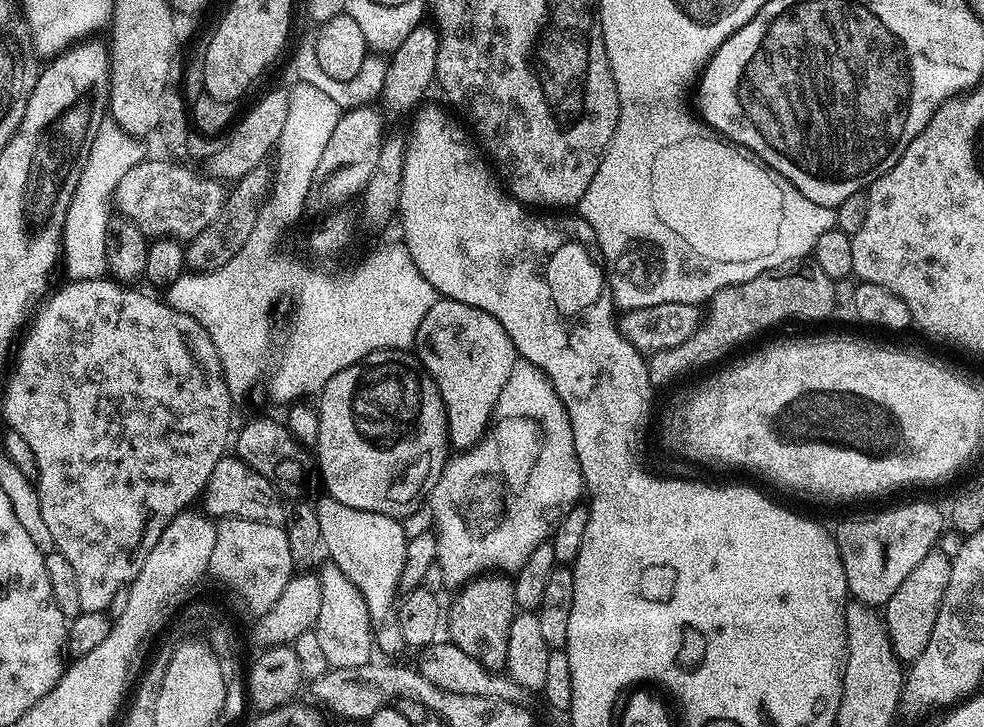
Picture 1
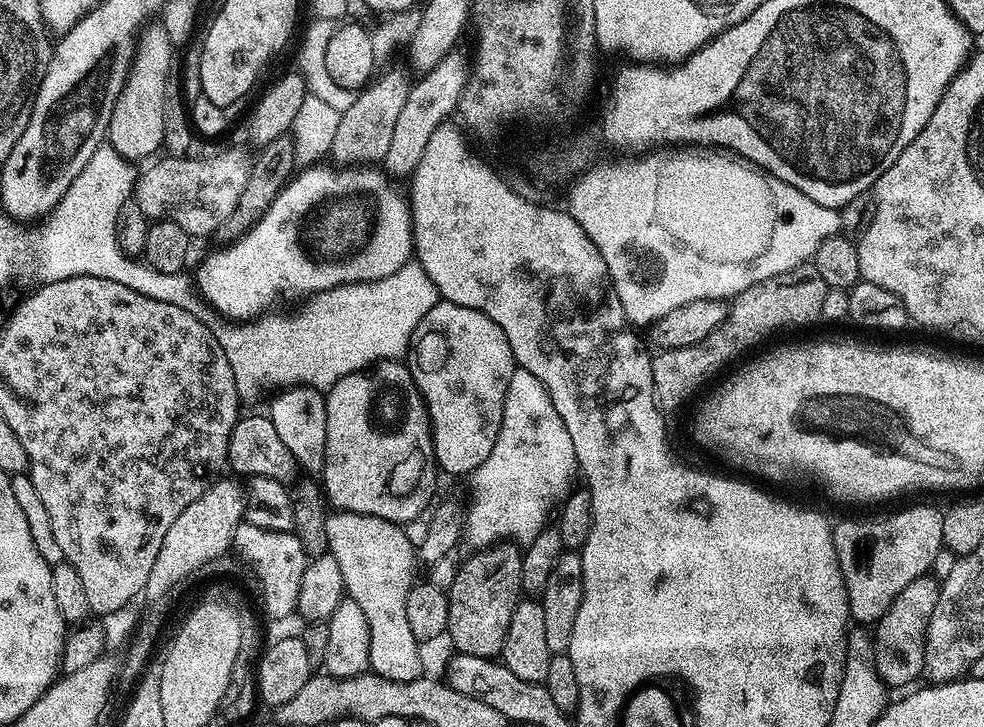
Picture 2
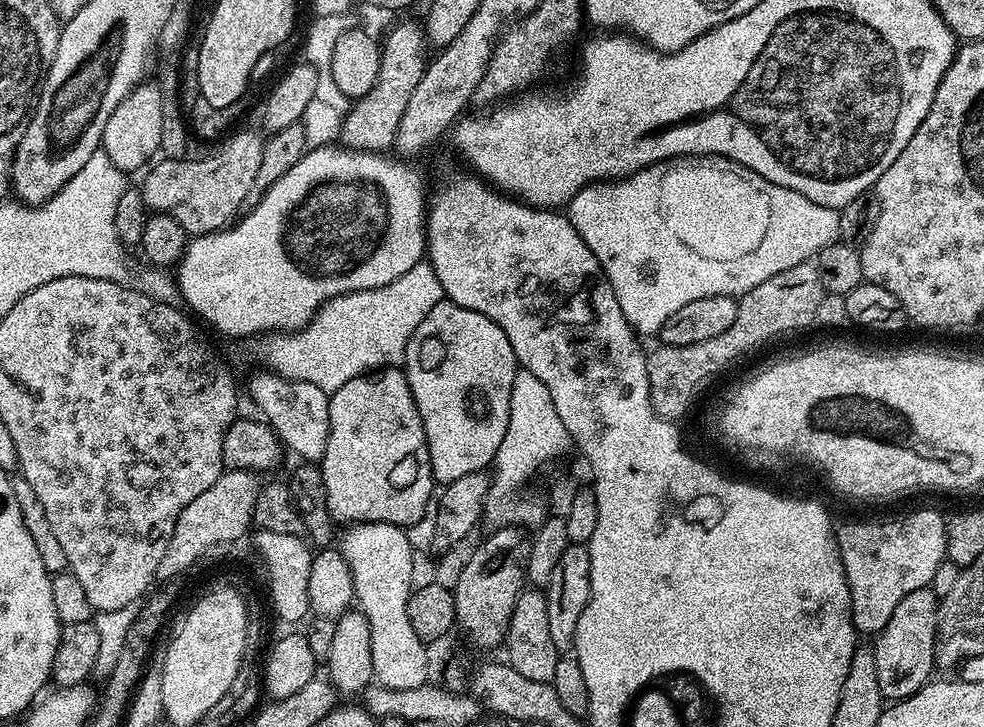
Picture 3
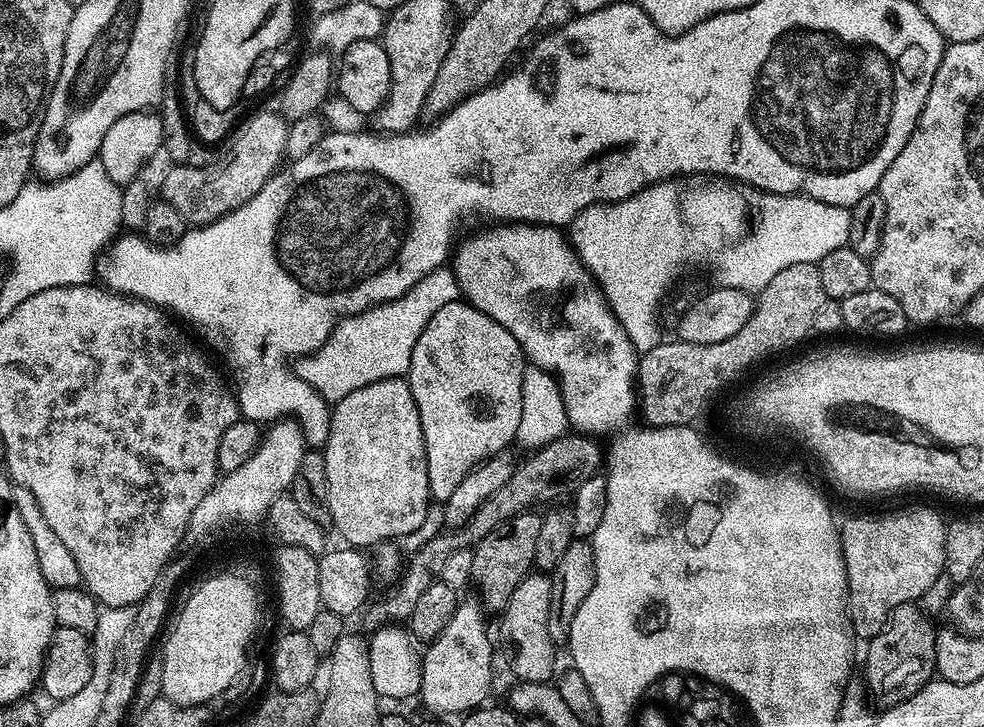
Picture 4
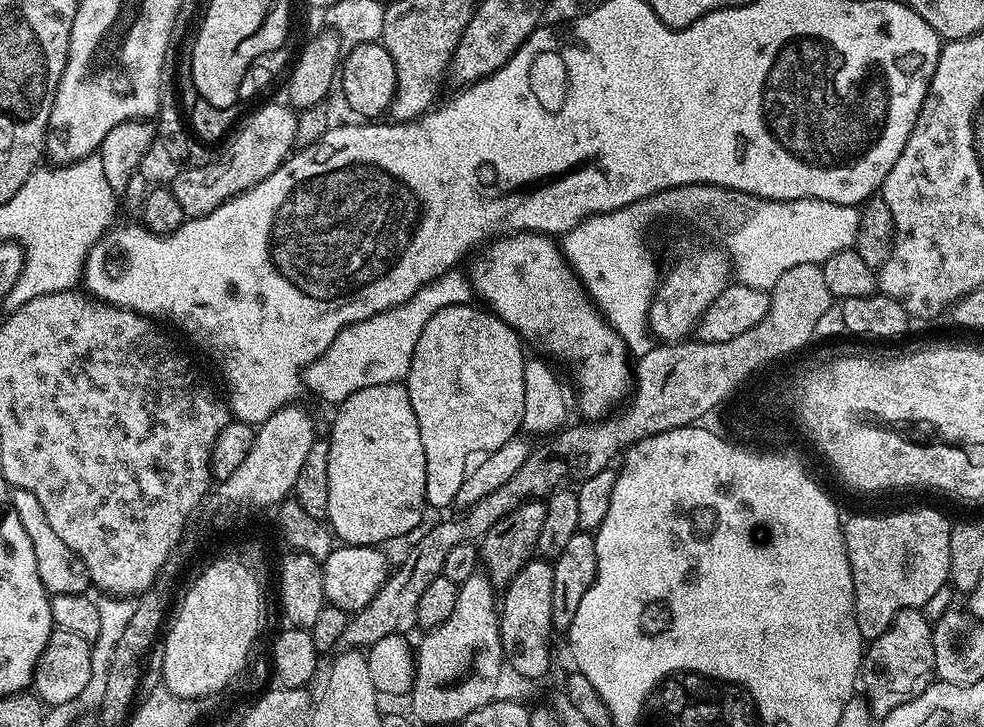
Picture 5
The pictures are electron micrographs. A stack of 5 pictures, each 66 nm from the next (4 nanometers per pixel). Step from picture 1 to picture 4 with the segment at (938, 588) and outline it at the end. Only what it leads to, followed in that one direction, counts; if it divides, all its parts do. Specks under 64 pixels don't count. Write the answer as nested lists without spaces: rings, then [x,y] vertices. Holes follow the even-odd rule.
[[[919,603],[903,604],[895,608],[888,616],[888,624],[877,636],[867,641],[868,657],[864,660],[863,679],[866,687],[873,697],[881,700],[881,705],[891,706],[910,698],[918,689],[924,687],[929,680],[933,679],[936,672],[936,634],[937,625],[928,621],[926,613],[920,609]]]

